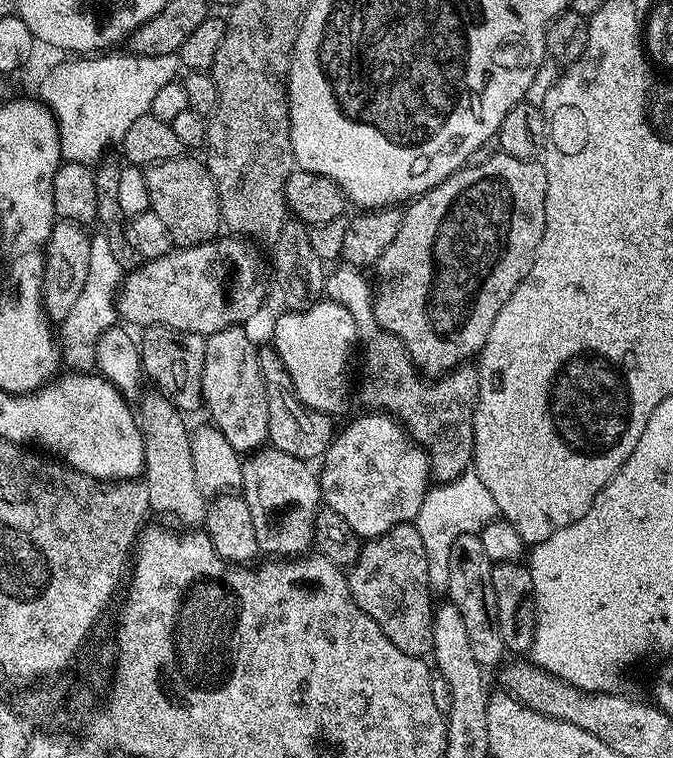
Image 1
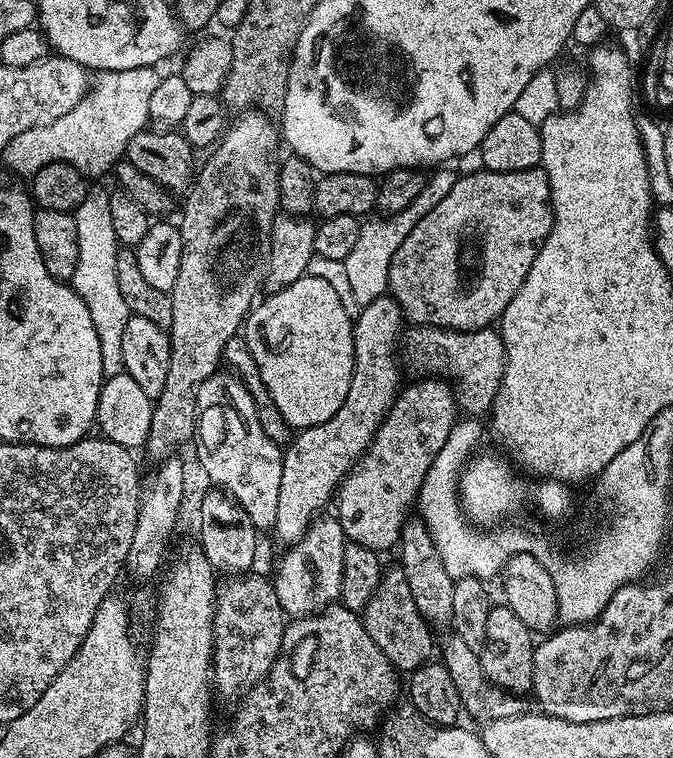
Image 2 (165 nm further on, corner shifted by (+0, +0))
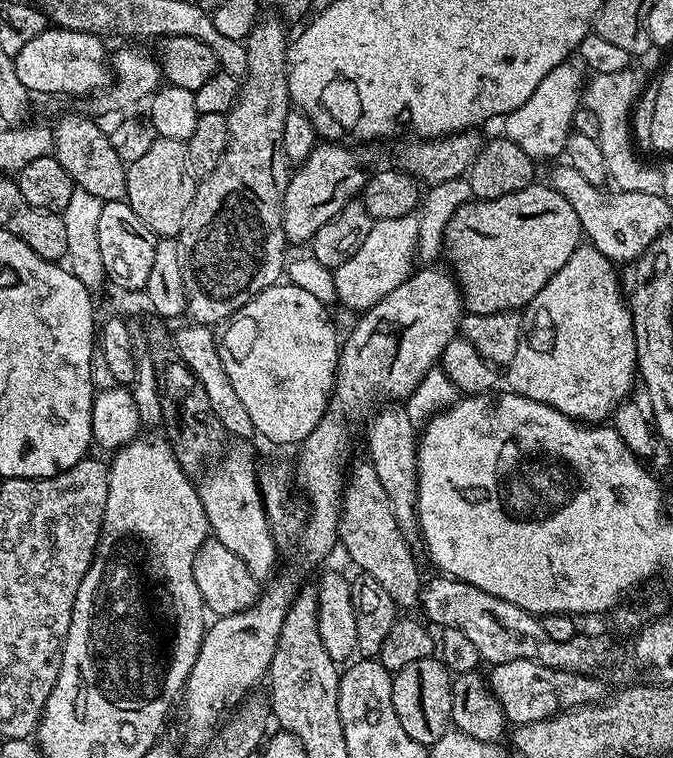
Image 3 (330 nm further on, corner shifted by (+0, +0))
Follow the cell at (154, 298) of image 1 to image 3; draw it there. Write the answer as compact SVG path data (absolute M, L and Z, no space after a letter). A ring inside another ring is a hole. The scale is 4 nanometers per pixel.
M320 142L306 159L299 161L300 168L288 177L284 195L284 239L289 245L307 245L318 234L318 229L342 206L357 194L363 193L364 183L373 171L376 152L372 146L349 146L344 142Z

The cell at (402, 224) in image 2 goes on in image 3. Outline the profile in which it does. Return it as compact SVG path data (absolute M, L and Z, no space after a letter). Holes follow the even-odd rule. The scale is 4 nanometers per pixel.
M408 213L400 218L386 218L373 221L369 234L359 246L357 253L332 274L332 288L339 300L354 312L372 308L387 293L397 289L411 276L413 256L417 251L419 238L418 216Z

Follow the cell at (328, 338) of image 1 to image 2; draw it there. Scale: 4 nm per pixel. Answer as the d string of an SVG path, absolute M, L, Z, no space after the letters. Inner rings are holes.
M305 275L290 286L275 289L264 301L253 307L245 317L242 338L259 368L277 411L291 429L303 431L310 426L326 423L338 412L353 378L353 319L340 292L323 276Z

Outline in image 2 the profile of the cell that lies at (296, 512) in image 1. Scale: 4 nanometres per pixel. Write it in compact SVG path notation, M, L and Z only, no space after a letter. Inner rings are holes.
M328 514L308 525L307 533L287 549L280 560L280 569L274 575L278 602L289 617L311 617L340 600L342 586L342 554L346 537L340 521Z

